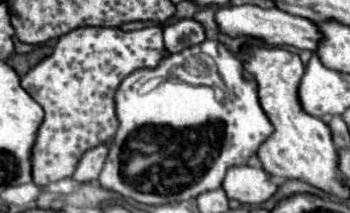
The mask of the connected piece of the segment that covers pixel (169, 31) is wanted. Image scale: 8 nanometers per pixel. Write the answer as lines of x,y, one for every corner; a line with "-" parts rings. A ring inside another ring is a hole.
181,19
163,27
165,47
169,53
183,51
183,47
191,47
195,43
205,41
205,29
195,19

